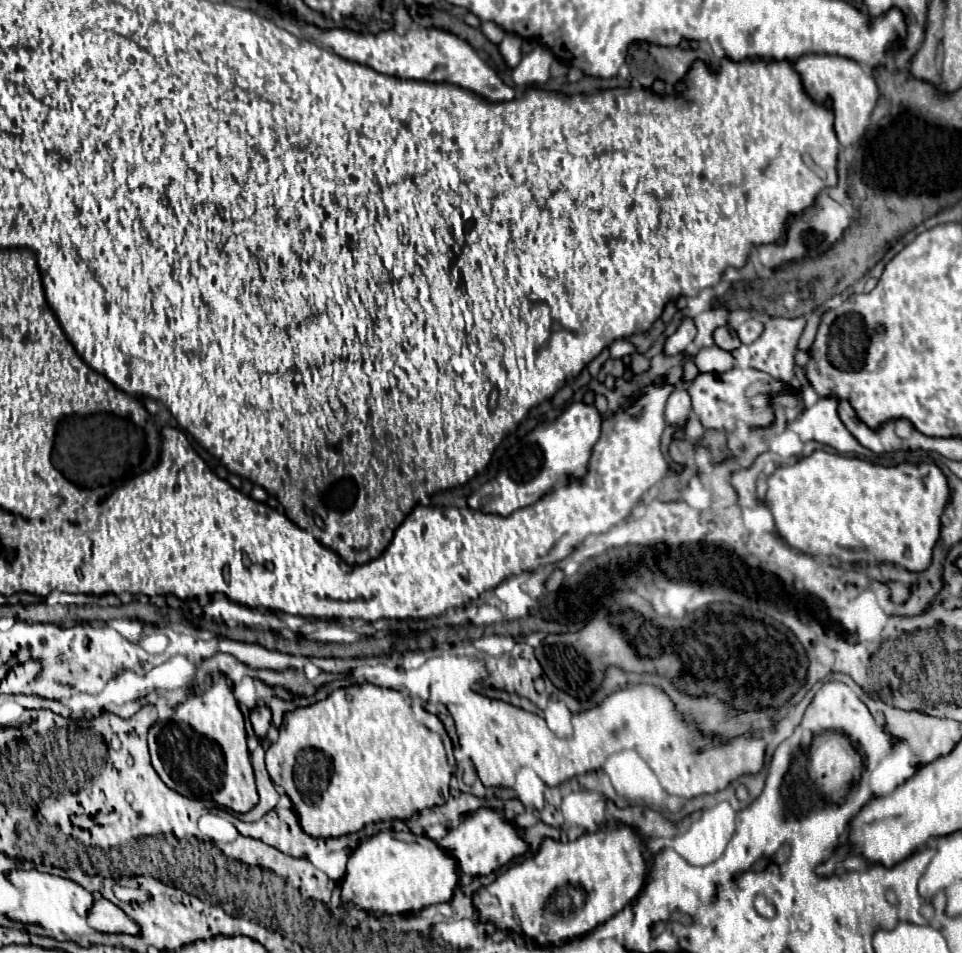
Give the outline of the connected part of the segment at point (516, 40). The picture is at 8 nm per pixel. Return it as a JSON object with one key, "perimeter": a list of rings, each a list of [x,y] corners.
{"perimeter":[[[506,33],[504,36],[504,42],[500,44],[500,52],[504,56],[504,62],[508,66],[508,70],[514,70],[520,60],[522,60],[521,44],[523,39],[520,36],[514,36],[514,34]]]}

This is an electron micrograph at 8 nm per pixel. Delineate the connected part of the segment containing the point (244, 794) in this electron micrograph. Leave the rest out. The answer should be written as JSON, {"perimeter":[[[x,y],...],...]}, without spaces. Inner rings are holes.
{"perimeter":[[[220,674],[216,682],[210,684],[210,688],[206,688],[200,696],[190,696],[186,702],[178,704],[174,718],[164,724],[154,724],[148,732],[148,748],[156,774],[178,794],[194,800],[214,800],[234,812],[248,812],[252,806],[256,806],[258,792],[254,784],[250,752],[246,748],[244,716],[224,674]]]}

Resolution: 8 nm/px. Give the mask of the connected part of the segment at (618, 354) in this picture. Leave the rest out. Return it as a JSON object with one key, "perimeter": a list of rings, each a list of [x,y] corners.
{"perimeter":[[[616,340],[616,342],[610,344],[610,356],[612,358],[624,358],[624,356],[632,354],[634,350],[636,348],[630,342],[626,342],[626,340]]]}

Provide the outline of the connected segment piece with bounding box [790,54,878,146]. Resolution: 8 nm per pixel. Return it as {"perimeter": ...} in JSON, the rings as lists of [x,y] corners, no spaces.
{"perimeter":[[[804,54],[796,60],[790,60],[790,64],[798,72],[804,92],[814,102],[826,104],[830,100],[834,112],[834,132],[840,144],[842,146],[856,144],[858,138],[864,134],[866,122],[878,100],[878,86],[874,82],[874,76],[858,62],[852,62],[850,58],[842,58],[842,56],[832,56],[832,54]]]}

